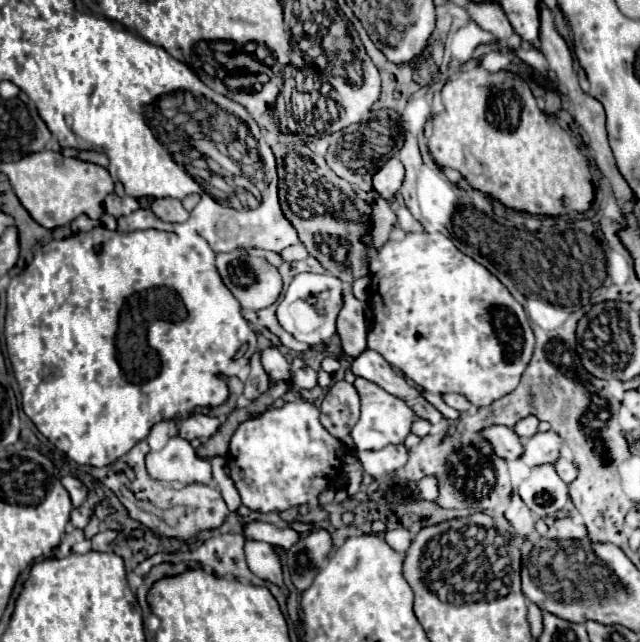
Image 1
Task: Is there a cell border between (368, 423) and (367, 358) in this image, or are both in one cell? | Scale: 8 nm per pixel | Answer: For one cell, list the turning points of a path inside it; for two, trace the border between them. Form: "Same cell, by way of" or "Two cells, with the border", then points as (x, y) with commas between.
Two cells, with the border (355, 377), (363, 377), (368, 379), (368, 381), (373, 381), (382, 389), (388, 391), (388, 393), (401, 397), (419, 415), (419, 418)

